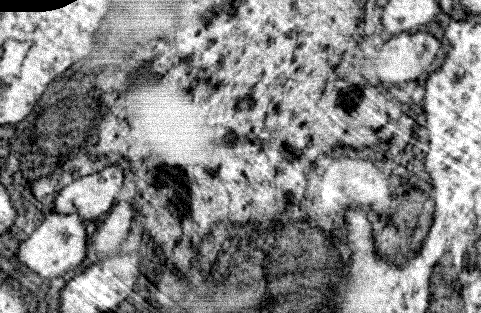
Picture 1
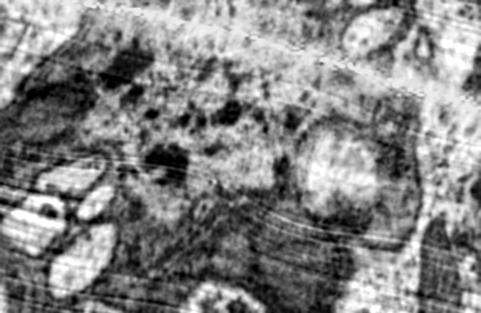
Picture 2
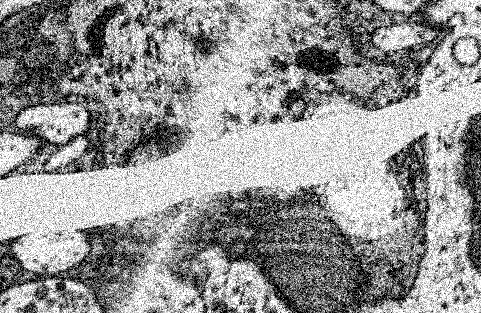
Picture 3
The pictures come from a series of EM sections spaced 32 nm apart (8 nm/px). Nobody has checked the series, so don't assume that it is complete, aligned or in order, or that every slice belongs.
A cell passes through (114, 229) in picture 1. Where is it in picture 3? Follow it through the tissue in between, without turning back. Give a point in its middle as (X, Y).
(64, 154)

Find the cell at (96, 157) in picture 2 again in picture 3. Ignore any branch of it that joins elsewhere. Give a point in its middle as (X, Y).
(59, 122)

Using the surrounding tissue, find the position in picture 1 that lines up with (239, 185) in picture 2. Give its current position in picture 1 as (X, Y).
(248, 210)

